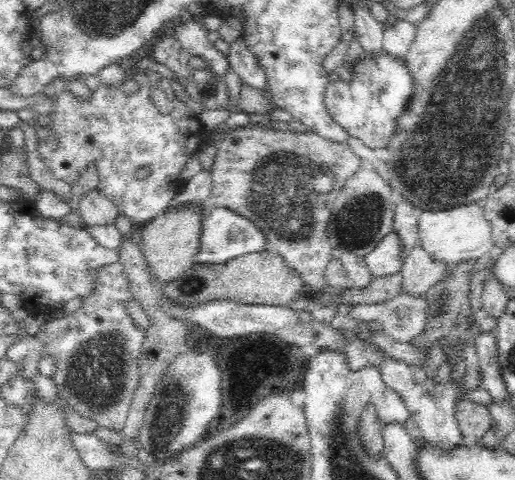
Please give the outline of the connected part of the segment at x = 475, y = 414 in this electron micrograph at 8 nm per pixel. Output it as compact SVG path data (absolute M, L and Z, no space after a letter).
M466 398L457 402L455 419L467 447L482 444L484 433L492 428L488 407Z

